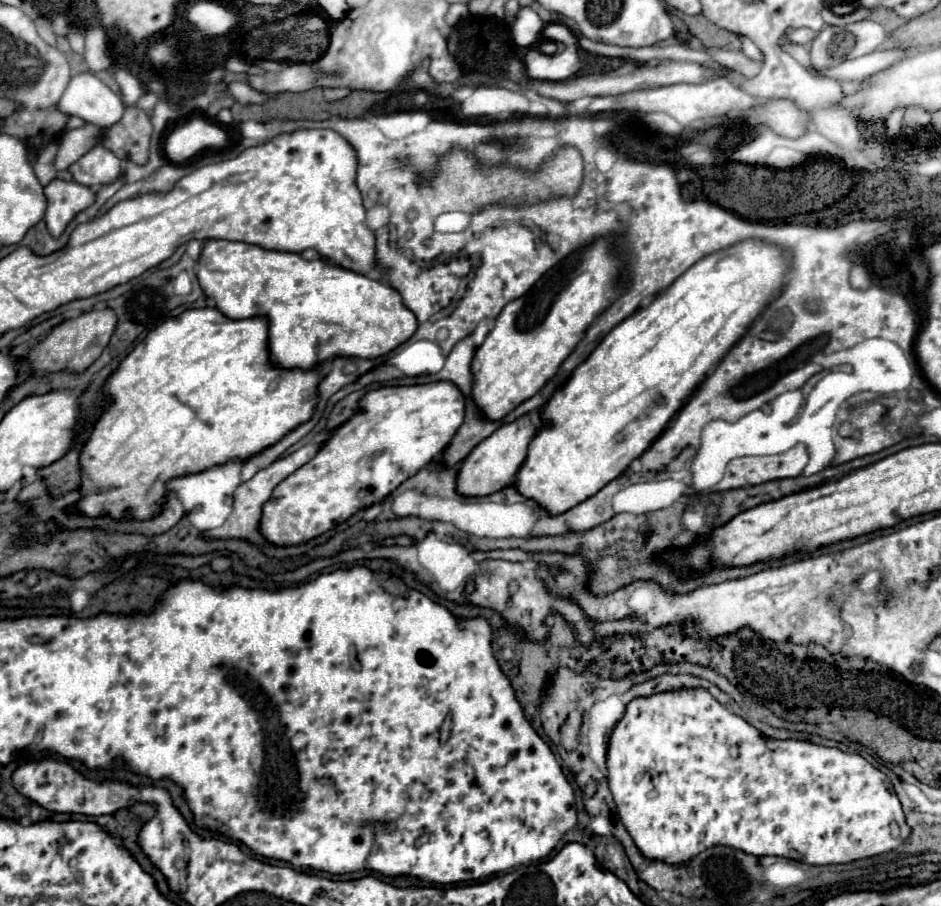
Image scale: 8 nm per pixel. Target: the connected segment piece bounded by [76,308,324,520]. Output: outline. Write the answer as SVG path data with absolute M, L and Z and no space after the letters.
M192 308L182 312L176 318L168 318L166 322L162 322L158 328L154 328L118 366L118 370L108 378L104 392L108 394L108 398L112 400L110 408L96 420L96 424L92 426L90 438L82 448L82 456L80 456L80 464L82 464L82 492L86 494L80 502L78 502L78 512L86 514L86 516L100 516L104 512L108 512L114 518L122 518L128 514L128 510L132 512L134 518L144 520L150 518L158 512L160 504L164 502L164 484L170 478L176 476L184 476L184 474L194 474L194 472L202 472L210 466L216 466L220 462L230 462L230 460L246 460L252 454L276 444L282 436L286 436L290 430L294 430L298 424L308 422L314 416L314 408L318 404L318 386L324 378L324 366L318 364L310 370L302 370L302 368L278 368L276 364L272 364L270 360L270 350L268 350L268 320L264 316L254 316L254 318L246 318L246 320L230 320L226 318L218 308Z

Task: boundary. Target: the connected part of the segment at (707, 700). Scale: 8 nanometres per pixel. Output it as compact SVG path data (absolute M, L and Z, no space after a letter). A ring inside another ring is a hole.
M676 688L666 692L654 692L650 696L638 696L628 702L624 716L618 720L614 730L608 738L608 752L606 752L606 766L608 766L608 786L612 790L614 802L618 806L618 814L622 824L626 826L628 834L632 836L634 844L638 846L640 854L644 858L656 858L658 862L668 862L672 866L680 866L688 862L688 858L694 858L696 854L712 848L712 846L730 846L736 850L744 850L752 856L780 856L812 866L822 864L848 864L854 860L864 860L872 856L880 856L886 852L892 852L900 848L908 836L910 826L906 824L900 800L892 788L890 778L874 768L868 760L864 760L860 754L848 754L838 748L826 748L812 742L802 740L776 740L762 736L754 726L750 726L744 720L738 720L736 714L728 712L710 692L704 688ZM732 746L740 746L740 752L736 758L730 756Z

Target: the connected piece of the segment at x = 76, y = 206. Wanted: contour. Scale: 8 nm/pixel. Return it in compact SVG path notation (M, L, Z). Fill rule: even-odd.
M52 180L44 188L44 196L48 200L44 222L54 238L58 238L68 222L82 210L94 204L94 190L88 186L82 186L78 182L66 182L66 180Z

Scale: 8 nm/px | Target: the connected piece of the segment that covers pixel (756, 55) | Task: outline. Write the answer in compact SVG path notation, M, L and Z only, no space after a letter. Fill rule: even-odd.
M742 36L742 52L750 58L750 60L756 60L756 62L762 62L762 54L758 50L758 46L750 40L750 38L744 38Z

